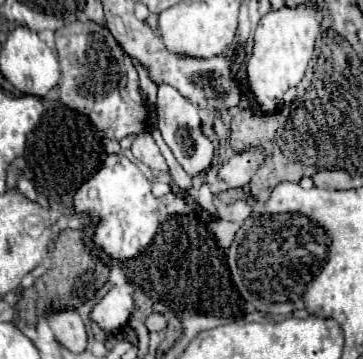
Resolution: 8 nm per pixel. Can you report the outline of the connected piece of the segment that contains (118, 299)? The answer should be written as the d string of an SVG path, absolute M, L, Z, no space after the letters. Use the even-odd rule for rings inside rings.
M131 282L123 286L113 286L89 314L105 332L115 332L123 328L133 312L133 294L135 286Z

